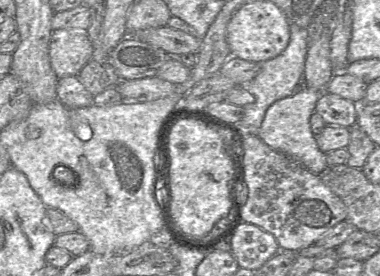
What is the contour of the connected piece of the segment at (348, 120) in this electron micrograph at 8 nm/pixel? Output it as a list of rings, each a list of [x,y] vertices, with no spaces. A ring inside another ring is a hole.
[[[322,91],[315,111],[328,126],[351,128],[356,124],[359,105],[338,95]]]

